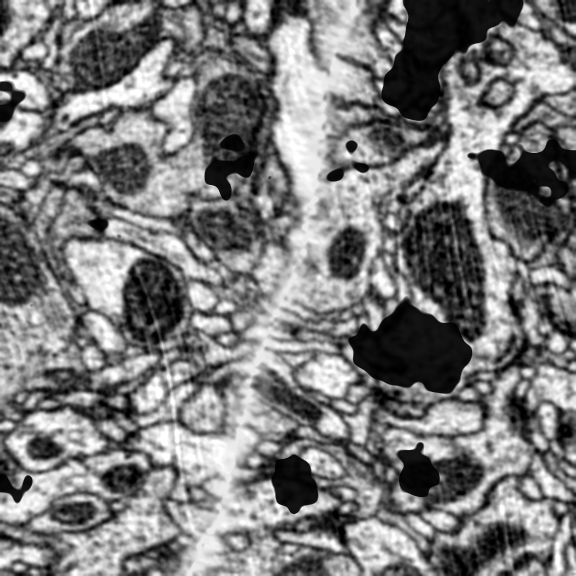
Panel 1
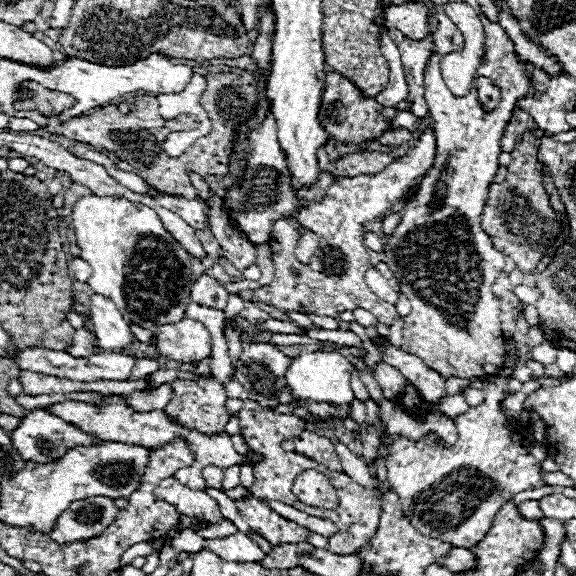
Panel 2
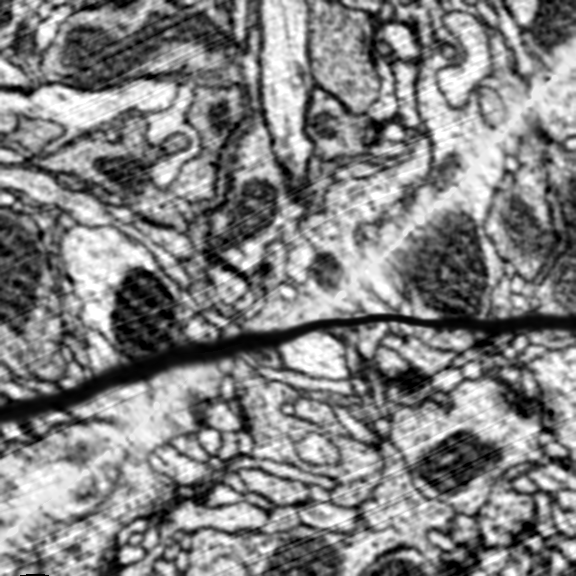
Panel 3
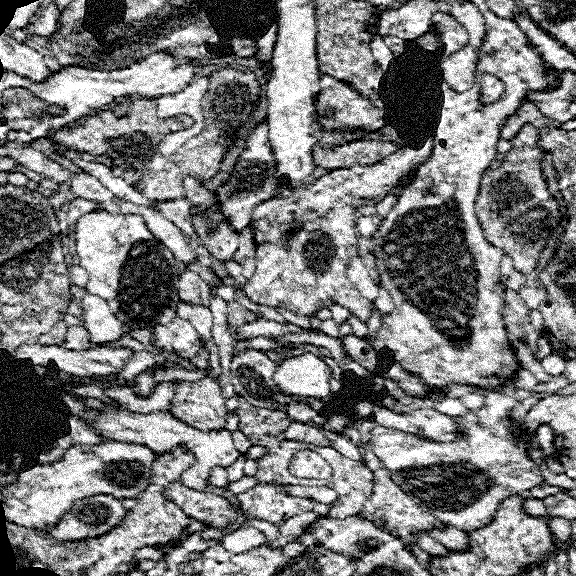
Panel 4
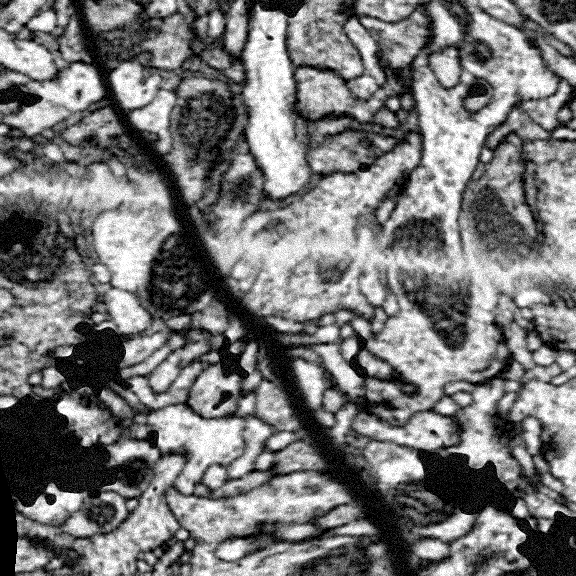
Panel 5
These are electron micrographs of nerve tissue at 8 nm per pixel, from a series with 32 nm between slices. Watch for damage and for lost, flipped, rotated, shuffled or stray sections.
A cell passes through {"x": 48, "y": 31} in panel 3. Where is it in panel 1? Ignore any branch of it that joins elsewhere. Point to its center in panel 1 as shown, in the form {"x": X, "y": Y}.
{"x": 37, "y": 51}

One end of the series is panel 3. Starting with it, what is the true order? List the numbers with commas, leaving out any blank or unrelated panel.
3, 2, 4, 5, 1

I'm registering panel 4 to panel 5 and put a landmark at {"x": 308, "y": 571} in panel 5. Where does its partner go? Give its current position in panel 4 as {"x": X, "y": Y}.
{"x": 280, "y": 575}

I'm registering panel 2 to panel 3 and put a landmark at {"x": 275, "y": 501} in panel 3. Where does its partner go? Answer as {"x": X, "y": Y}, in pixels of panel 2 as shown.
{"x": 271, "y": 538}

